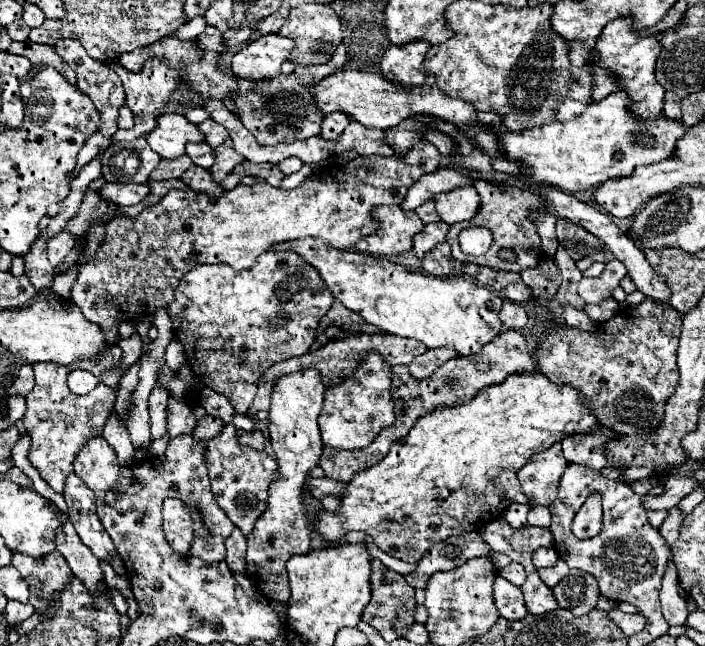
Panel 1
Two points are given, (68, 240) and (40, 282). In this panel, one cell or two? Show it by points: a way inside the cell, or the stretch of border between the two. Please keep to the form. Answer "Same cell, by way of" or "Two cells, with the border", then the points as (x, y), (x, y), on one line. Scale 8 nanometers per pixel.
Two cells, with the border (50, 235), (47, 245), (47, 258), (50, 260), (51, 265), (55, 268)

